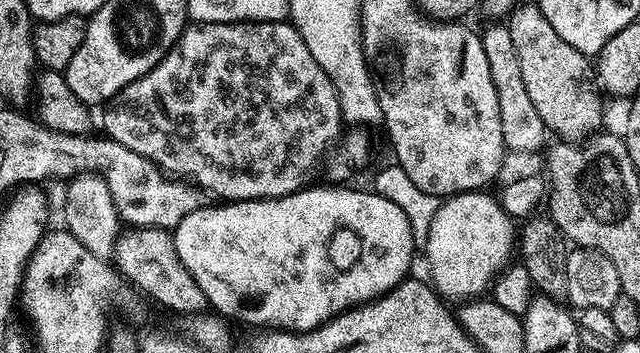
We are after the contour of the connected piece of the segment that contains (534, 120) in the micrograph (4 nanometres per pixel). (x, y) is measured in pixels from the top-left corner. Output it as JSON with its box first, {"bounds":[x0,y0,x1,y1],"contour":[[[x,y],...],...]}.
{"bounds":[481,21,545,151],"contour":[[[491,21],[487,28],[482,28],[481,38],[485,57],[489,61],[489,74],[493,77],[493,89],[497,89],[497,109],[501,109],[501,137],[503,146],[511,151],[535,151],[542,148],[545,126],[528,90],[525,89],[524,78],[521,77],[520,62],[517,59],[516,47],[506,22]]]}

